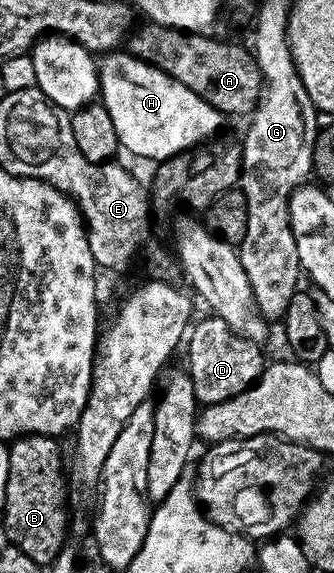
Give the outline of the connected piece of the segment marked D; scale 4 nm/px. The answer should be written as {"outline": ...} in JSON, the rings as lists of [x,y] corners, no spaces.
{"outline":[[[214,316],[206,317],[201,319],[200,322],[198,319],[190,327],[189,333],[186,335],[185,350],[187,346],[187,366],[185,366],[185,370],[186,373],[191,375],[196,403],[203,406],[212,406],[218,402],[229,400],[233,396],[237,396],[249,389],[262,376],[265,357],[263,358],[262,352],[259,351],[262,350],[260,343],[250,342],[248,338],[243,338],[240,334],[235,334],[229,328],[229,324],[225,324],[220,318]]]}

